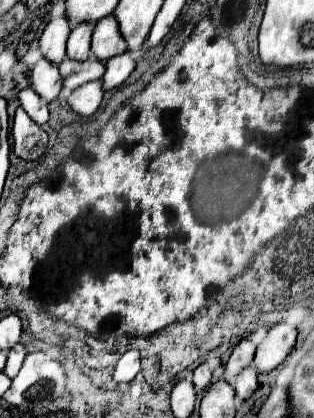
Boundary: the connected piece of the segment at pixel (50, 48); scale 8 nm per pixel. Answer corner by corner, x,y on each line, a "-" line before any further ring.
59,16
57,20
49,22
39,38
39,50
51,64
61,64
65,60
65,44
69,36
69,20

